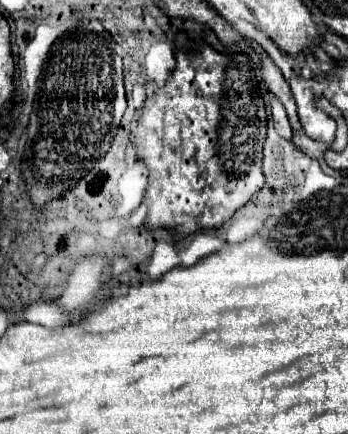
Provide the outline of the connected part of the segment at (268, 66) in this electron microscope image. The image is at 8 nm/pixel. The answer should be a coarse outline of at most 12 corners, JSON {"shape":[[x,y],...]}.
{"shape":[[261,53],[261,77],[269,91],[285,105],[291,127],[301,129],[289,83]]}

